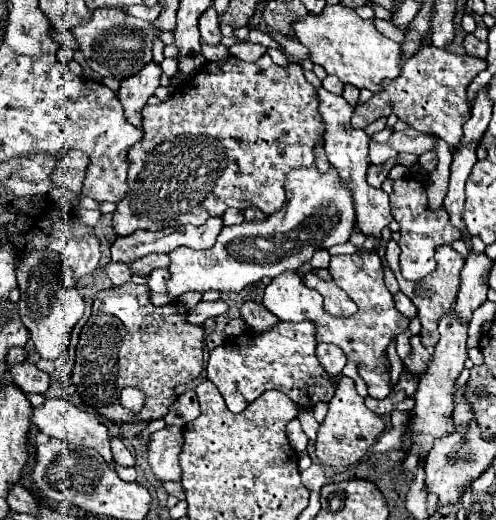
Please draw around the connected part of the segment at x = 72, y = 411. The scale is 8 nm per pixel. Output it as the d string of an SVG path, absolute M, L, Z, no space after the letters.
M45 398L45 402L37 408L33 408L33 414L31 414L31 422L45 434L45 436L53 436L53 438L59 438L59 440L65 440L65 442L73 442L73 444L79 444L79 446L89 446L93 450L97 450L105 462L111 466L111 470L115 470L115 460L111 456L111 448L109 448L109 432L107 428L99 422L97 416L89 414L89 412L83 412L79 410L77 406L73 406L71 402L63 400L63 398Z

